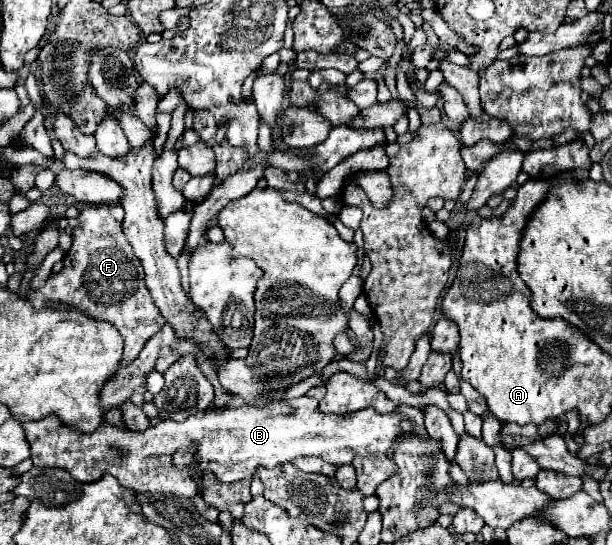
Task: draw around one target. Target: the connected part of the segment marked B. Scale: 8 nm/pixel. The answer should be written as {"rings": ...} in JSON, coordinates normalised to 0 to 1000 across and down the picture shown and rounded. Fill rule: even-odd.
{"rings":[[[492,727],[492,730],[479,730],[479,734],[456,734],[446,738],[449,745],[436,745],[436,749],[413,749],[413,745],[394,745],[394,749],[381,749],[381,752],[335,752],[328,760],[315,760],[299,774],[279,774],[279,771],[266,771],[257,782],[247,782],[237,793],[214,793],[194,782],[181,782],[181,778],[168,778],[165,785],[158,785],[149,796],[139,796],[132,789],[123,785],[109,785],[93,763],[77,763],[64,774],[44,774],[38,778],[44,807],[51,815],[51,844],[57,855],[64,859],[100,859],[109,862],[126,884],[158,884],[165,881],[165,873],[172,866],[178,866],[181,873],[191,873],[194,884],[208,895],[214,895],[217,903],[260,903],[260,906],[292,906],[299,914],[319,914],[325,906],[325,892],[322,881],[332,877],[335,866],[351,870],[351,877],[364,888],[377,888],[377,884],[391,884],[400,877],[410,877],[417,870],[417,862],[423,855],[433,859],[446,859],[453,851],[472,848],[485,837],[521,837],[538,851],[574,851],[577,840],[583,833],[609,833],[609,837],[642,837],[642,811],[649,804],[665,800],[668,793],[662,793],[655,785],[655,771],[662,771],[658,760],[639,756],[639,760],[616,760],[609,749],[596,749],[596,752],[583,752],[577,760],[528,760],[518,749],[518,734],[505,730],[505,727]],[[315,815],[322,815],[319,822],[319,848],[322,855],[312,862],[286,862],[283,859],[283,833],[296,822],[312,822]]]}

